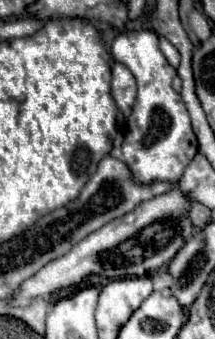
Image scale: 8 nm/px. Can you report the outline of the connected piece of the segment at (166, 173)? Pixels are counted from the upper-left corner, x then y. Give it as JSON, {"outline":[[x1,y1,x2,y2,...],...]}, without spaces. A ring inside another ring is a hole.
{"outline":[[124,31,112,43,112,57,126,65,138,83,138,97,128,119,124,143,120,149,114,149,112,155,124,161,140,183,178,181,198,153,198,141,192,131,186,105,180,93,172,89,176,69,162,55,158,35,154,31]]}

